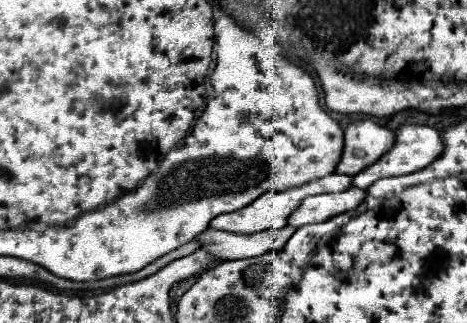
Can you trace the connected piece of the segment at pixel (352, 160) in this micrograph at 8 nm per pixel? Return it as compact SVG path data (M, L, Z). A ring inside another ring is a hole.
M371 119L355 121L345 129L343 157L335 171L357 175L365 167L379 161L391 149L391 145L395 145L393 131Z

